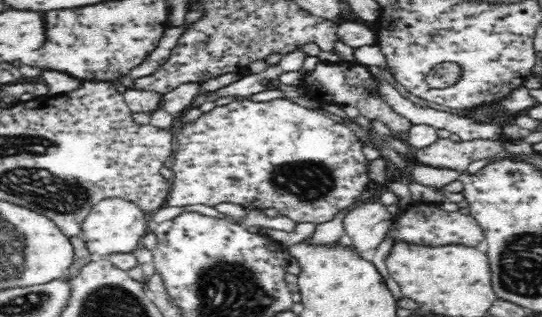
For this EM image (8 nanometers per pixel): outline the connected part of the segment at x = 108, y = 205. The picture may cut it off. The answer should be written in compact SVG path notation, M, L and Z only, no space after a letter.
M108 197L95 204L80 226L80 238L86 243L86 248L92 254L112 257L117 254L131 253L140 247L140 239L146 234L146 214L136 203Z

